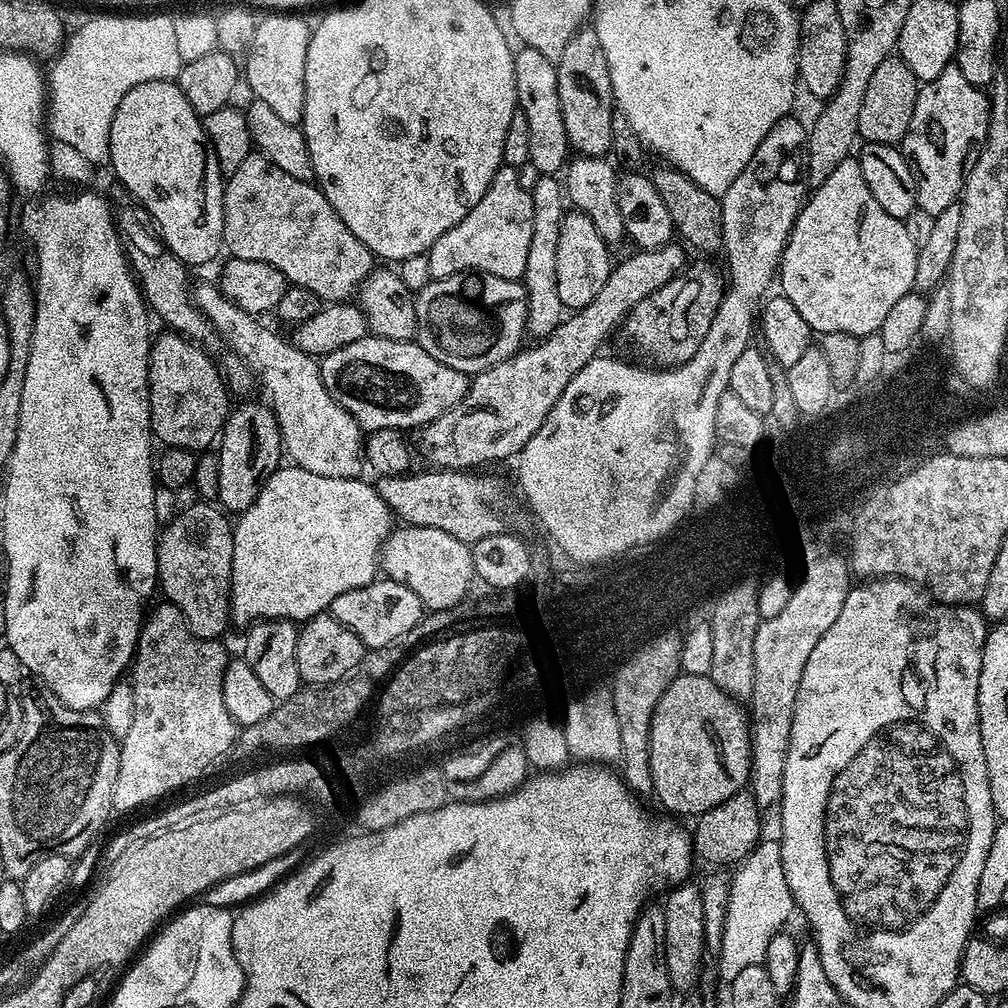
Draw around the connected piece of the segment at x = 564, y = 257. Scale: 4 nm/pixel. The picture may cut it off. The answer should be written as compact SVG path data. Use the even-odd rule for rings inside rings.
M565 211L558 234L558 298L562 298L565 309L584 308L597 296L598 290L602 290L614 267L614 260L608 257L608 252L610 246L585 212Z

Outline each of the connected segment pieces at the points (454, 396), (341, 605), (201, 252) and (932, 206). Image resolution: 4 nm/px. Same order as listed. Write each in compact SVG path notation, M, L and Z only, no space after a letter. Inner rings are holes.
M371 334L363 336L358 342L350 342L350 346L342 346L342 350L334 350L319 361L319 367L326 390L368 434L387 428L419 430L455 406L468 392L470 383L465 373L438 362L438 358L430 358L430 354L426 354L426 350L415 342L387 340Z
M377 578L358 590L346 590L334 598L330 615L350 629L364 643L365 649L380 648L406 634L426 612L410 586L387 578Z
M175 79L142 82L122 98L110 126L107 163L112 164L113 174L132 195L129 197L150 217L166 247L184 265L208 264L222 252L226 177L220 173L218 158L208 143L203 119L196 115L194 106L186 102L186 94L182 94Z
M955 66L942 70L938 78L921 87L914 102L910 130L906 130L902 141L902 151L916 173L916 207L928 218L942 214L946 206L959 201L968 170L978 162L978 154L986 142L989 105L987 91L975 88Z

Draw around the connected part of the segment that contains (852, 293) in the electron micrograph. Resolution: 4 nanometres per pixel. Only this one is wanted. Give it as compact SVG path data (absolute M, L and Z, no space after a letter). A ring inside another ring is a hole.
M847 158L838 162L826 182L811 189L794 222L788 245L780 259L779 291L787 300L794 302L798 314L806 318L813 333L845 332L864 337L879 332L882 322L886 322L886 314L890 314L898 298L913 291L916 282L918 240L908 233L908 226L878 206L878 198L870 194L870 186L866 186L866 178L862 178L859 159Z

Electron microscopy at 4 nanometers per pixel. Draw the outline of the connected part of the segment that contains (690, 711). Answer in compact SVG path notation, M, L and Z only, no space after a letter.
M679 673L652 712L648 765L655 799L671 815L695 818L743 791L752 771L751 723L747 711L710 676Z

